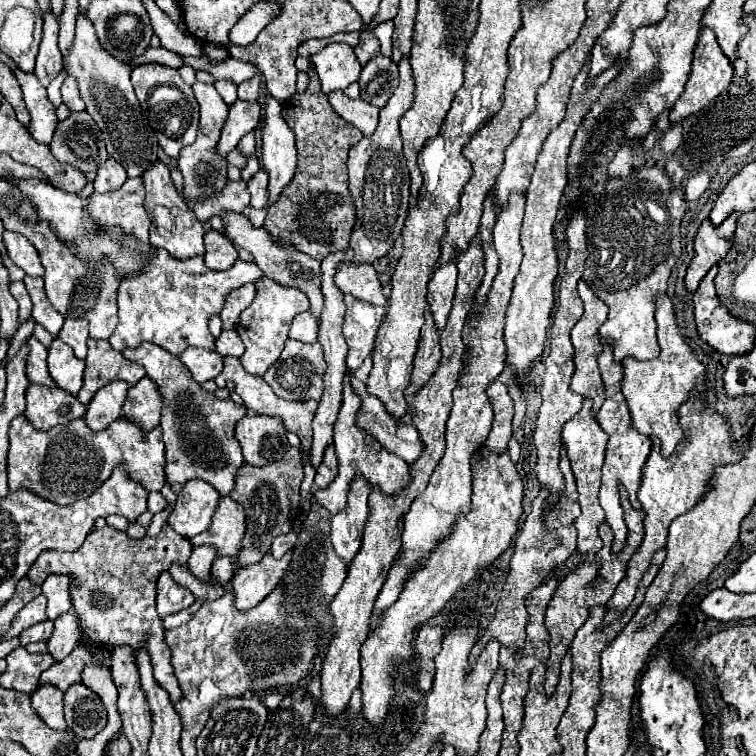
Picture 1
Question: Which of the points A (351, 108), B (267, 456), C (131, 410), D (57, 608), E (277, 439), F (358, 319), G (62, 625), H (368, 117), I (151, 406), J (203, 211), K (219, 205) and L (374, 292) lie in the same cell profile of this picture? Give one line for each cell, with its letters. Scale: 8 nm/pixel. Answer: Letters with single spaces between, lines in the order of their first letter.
A H
B E
C I
D
F
G
J K
L

